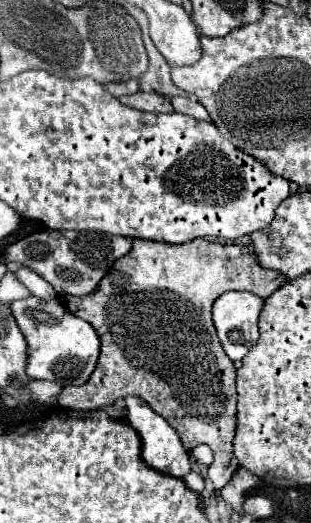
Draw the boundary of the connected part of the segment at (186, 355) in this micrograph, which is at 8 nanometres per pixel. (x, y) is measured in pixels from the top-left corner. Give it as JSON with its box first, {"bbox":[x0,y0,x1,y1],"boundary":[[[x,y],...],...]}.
{"bbox":[57,239,287,489],"boundary":[[[133,239],[133,249],[115,261],[113,269],[105,275],[101,285],[93,295],[75,299],[69,303],[69,311],[85,321],[89,321],[99,339],[101,355],[95,367],[95,373],[81,387],[63,387],[57,401],[65,409],[77,411],[95,411],[113,405],[123,397],[141,397],[155,413],[159,413],[179,435],[183,447],[191,451],[193,447],[205,443],[213,451],[213,463],[209,465],[209,479],[215,489],[225,487],[233,473],[239,469],[233,455],[233,437],[235,437],[235,365],[225,355],[213,321],[211,305],[225,291],[249,291],[261,299],[267,299],[277,291],[287,279],[273,271],[265,269],[255,259],[253,245],[219,245],[207,239],[193,239],[181,245]]]}

